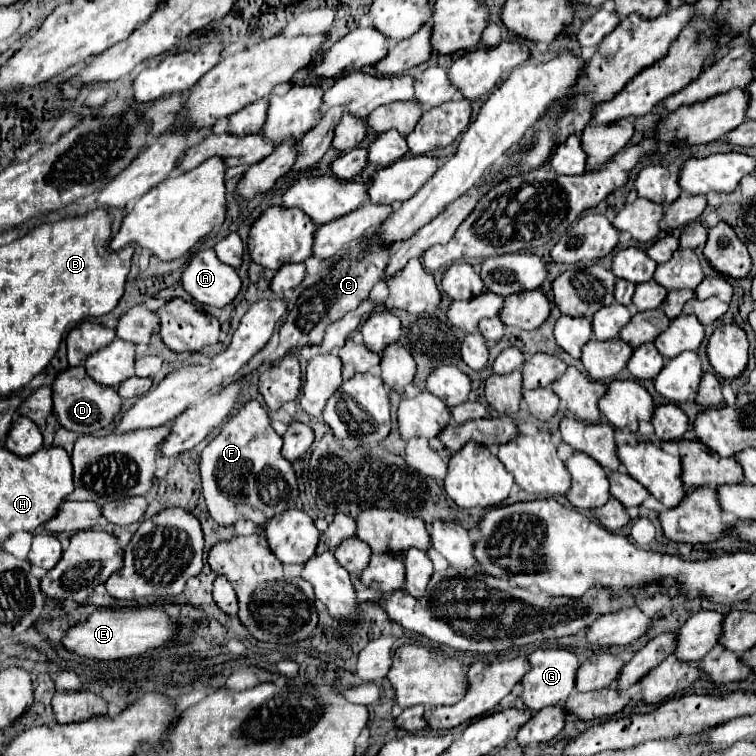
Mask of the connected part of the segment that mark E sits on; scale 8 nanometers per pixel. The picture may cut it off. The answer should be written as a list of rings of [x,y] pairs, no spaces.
[[[119,609],[119,611],[95,611],[85,623],[75,625],[63,637],[63,645],[81,657],[89,659],[129,659],[139,657],[149,649],[161,647],[173,637],[175,619],[169,619],[159,609]]]

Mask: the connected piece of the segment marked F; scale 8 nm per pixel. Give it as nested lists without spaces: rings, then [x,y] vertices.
[[[249,399],[229,421],[221,427],[219,435],[209,441],[209,445],[201,453],[201,479],[203,479],[203,497],[207,501],[207,509],[219,525],[233,525],[239,517],[251,519],[257,527],[263,525],[269,517],[285,511],[291,501],[297,499],[297,481],[295,471],[289,461],[281,457],[281,437],[269,425],[267,411],[261,407],[257,399]]]

